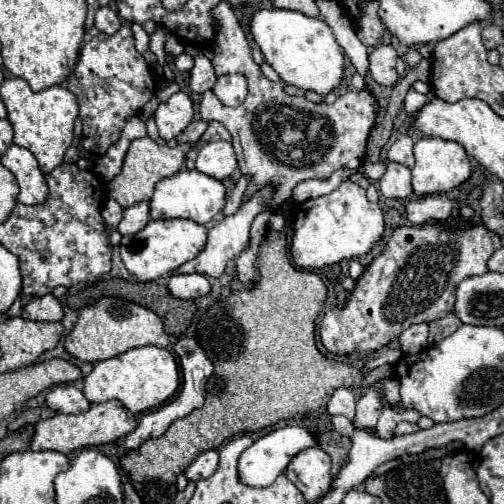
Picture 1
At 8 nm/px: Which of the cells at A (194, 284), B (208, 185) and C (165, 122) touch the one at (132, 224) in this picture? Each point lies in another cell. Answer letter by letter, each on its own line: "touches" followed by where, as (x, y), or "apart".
A: apart
B: touches (149, 209)
C: apart

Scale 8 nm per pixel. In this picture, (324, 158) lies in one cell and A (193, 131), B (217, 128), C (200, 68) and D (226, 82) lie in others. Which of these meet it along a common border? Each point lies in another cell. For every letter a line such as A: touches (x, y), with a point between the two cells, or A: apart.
A: touches (203, 119)
B: touches (224, 127)
C: touches (213, 68)
D: touches (246, 89)

